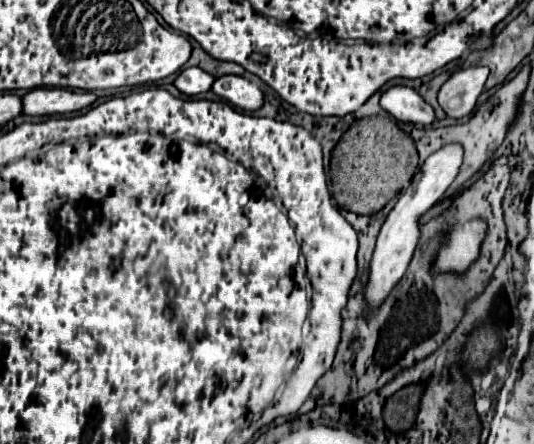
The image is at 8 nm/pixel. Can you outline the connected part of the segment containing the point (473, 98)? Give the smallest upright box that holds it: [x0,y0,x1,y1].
[439,66,489,118]

